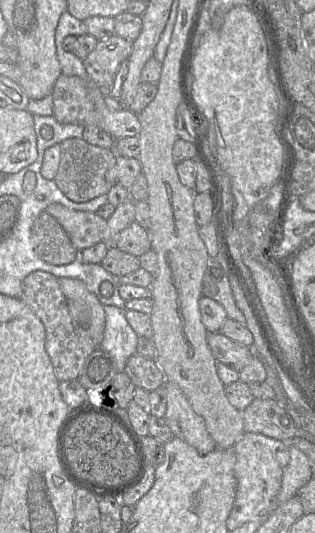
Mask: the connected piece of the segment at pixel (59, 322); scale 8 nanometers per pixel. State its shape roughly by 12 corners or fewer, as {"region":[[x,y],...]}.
{"region":[[54,275],[22,281],[20,299],[45,328],[57,379],[77,379],[98,348],[72,319]]}

